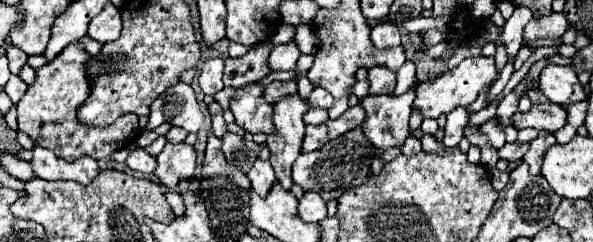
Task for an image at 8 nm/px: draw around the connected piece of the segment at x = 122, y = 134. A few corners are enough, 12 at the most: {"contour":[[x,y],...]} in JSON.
{"contour":[[76,43],[36,69],[18,129],[60,159],[104,159],[140,135],[138,117],[90,129]]}

